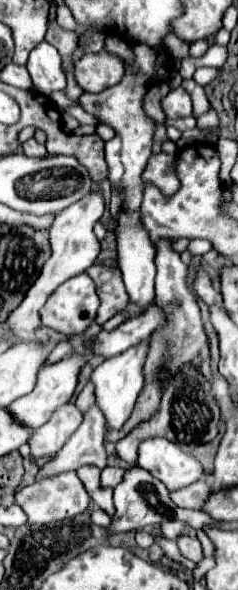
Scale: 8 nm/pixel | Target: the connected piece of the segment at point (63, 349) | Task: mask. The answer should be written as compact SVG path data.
M60 341L60 343L56 345L56 349L50 353L50 357L46 359L46 365L50 365L50 363L56 363L56 361L58 361L58 357L70 355L70 351L72 351L72 345L70 345L70 341Z

